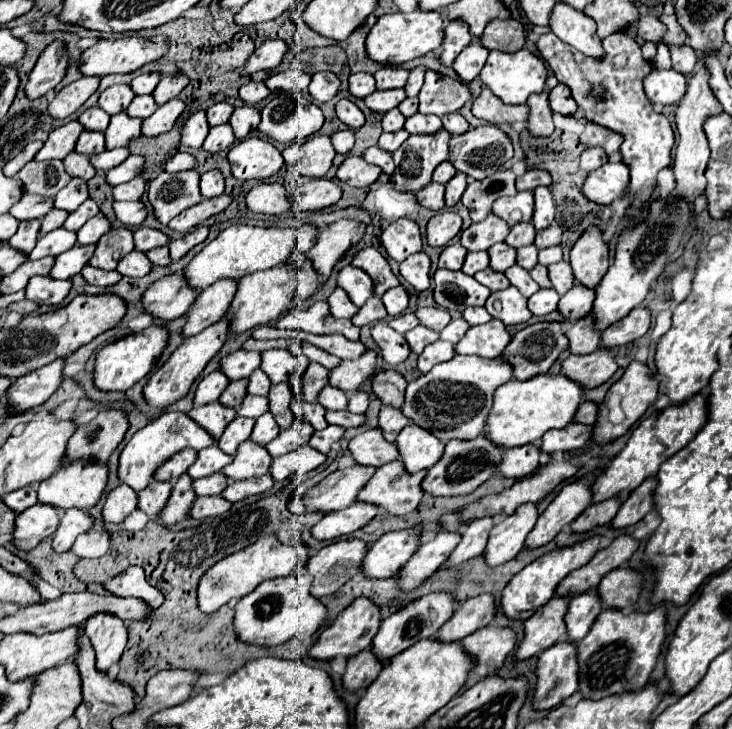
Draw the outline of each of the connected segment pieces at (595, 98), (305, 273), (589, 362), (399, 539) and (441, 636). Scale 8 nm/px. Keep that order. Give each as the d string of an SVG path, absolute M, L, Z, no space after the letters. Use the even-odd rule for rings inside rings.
M544 33L536 41L540 55L548 61L556 79L570 89L572 99L586 113L586 119L623 135L624 142L620 147L622 163L630 169L630 183L624 193L630 197L626 215L638 217L644 211L646 203L652 199L656 175L672 163L670 155L674 145L674 131L670 127L670 121L652 109L644 93L642 79L652 71L652 63L642 59L636 37L614 33L606 37L602 45L606 51L604 59L592 59L560 41L554 33Z
M284 263L284 265L272 267L268 271L256 271L252 275L248 275L248 277L242 277L238 281L238 289L236 289L236 295L234 295L232 303L230 303L228 315L224 315L224 319L228 321L230 335L238 335L238 333L244 333L248 329L260 327L264 323L276 321L288 309L288 305L294 299L300 297L300 301L304 301L312 293L316 293L318 287L320 287L318 275L312 269L312 265L308 265L308 263L302 267L302 271L296 271L288 263ZM300 273L302 273L302 281L298 281Z
M596 349L590 355L570 355L562 361L560 373L576 381L582 389L596 389L606 383L618 365L608 349Z
M420 529L386 533L374 541L364 555L362 573L368 579L388 579L416 553L420 545Z
M478 595L472 597L464 603L460 603L460 607L454 611L456 615L452 615L446 625L436 633L436 641L442 643L452 643L452 641L460 641L464 639L468 633L476 633L476 629L482 629L486 625L490 625L490 621L494 619L494 599L490 595Z

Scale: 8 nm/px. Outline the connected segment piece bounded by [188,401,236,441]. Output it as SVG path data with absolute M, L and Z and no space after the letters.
M216 401L216 403L202 405L202 407L194 407L188 413L188 417L194 419L202 429L206 429L214 441L218 441L218 437L226 429L226 425L236 417L236 411L232 407L224 407Z

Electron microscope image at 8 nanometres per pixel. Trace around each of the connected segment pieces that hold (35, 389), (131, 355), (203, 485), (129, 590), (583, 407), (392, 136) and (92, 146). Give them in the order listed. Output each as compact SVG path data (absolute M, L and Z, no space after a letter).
M62 359L16 379L6 391L10 413L24 413L42 405L62 383Z
M148 327L140 333L126 335L106 347L102 347L96 355L94 363L94 385L100 391L126 391L136 381L148 375L148 371L154 367L156 359L162 355L168 341L168 331L164 327Z
M212 473L204 479L196 479L192 481L192 489L198 497L202 495L220 495L228 485L228 479L222 473Z
M128 567L118 577L106 581L104 587L118 597L140 597L142 601L148 601L150 609L158 609L164 601L164 595L146 581L142 567Z
M584 399L580 403L580 407L578 407L578 411L576 411L576 417L572 421L582 423L582 425L592 425L596 421L596 413L598 413L598 405Z
M400 129L396 133L382 133L380 141L378 141L378 147L388 151L388 153L394 153L406 139L408 139L408 133L404 129Z
M82 131L82 135L76 141L74 151L82 155L94 155L104 149L104 133L94 133L94 131Z

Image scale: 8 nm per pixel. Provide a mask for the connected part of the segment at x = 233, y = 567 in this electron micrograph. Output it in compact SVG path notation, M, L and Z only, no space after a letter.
M274 535L260 537L260 541L244 547L242 551L236 551L212 565L202 577L200 585L196 589L198 593L198 609L206 615L216 613L222 605L226 605L230 599L240 599L252 593L262 581L288 577L296 573L296 567L302 567L308 559L308 547L302 545L284 545Z

